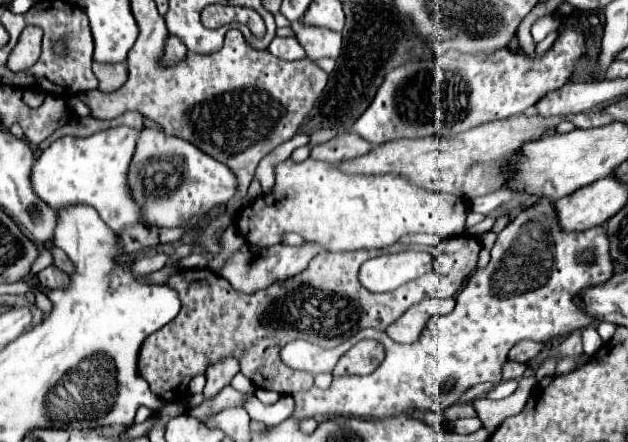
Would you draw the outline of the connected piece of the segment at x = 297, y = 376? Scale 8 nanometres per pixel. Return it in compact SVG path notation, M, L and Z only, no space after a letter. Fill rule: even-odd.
M460 234L444 238L436 246L430 246L430 254L434 256L434 270L430 274L386 294L368 292L358 280L362 262L382 254L382 250L356 250L340 254L320 252L298 276L276 280L272 288L264 288L254 294L234 290L212 270L182 268L168 280L168 284L182 296L182 310L170 324L166 324L166 328L160 328L144 340L138 358L140 376L164 402L180 402L186 396L188 382L194 376L204 374L208 364L214 364L224 356L234 356L240 362L242 374L258 388L280 394L310 390L314 384L312 376L282 364L278 352L286 342L302 338L318 346L332 348L362 328L386 330L394 324L394 320L398 320L398 316L424 298L452 298L460 290L466 276L476 268L480 250L482 246L474 236ZM292 316L298 316L298 320L302 320L300 316L310 316L310 326L306 324L308 330L298 330L300 326L292 322Z

